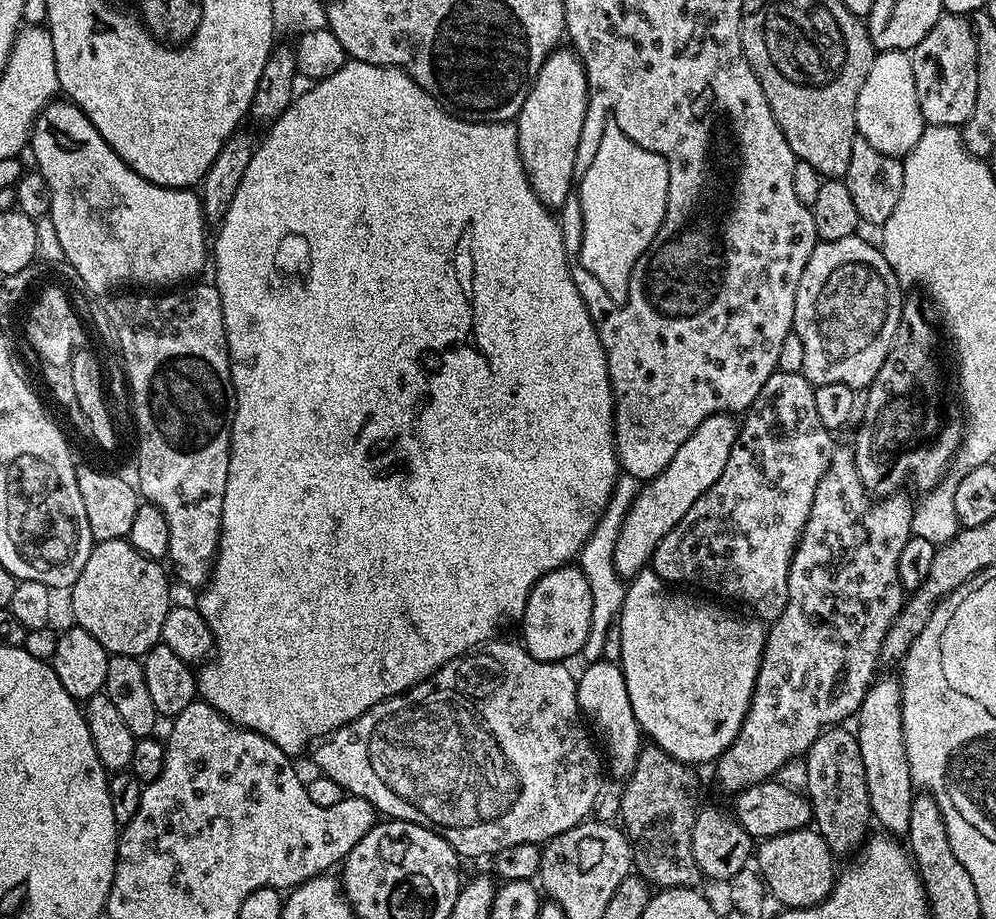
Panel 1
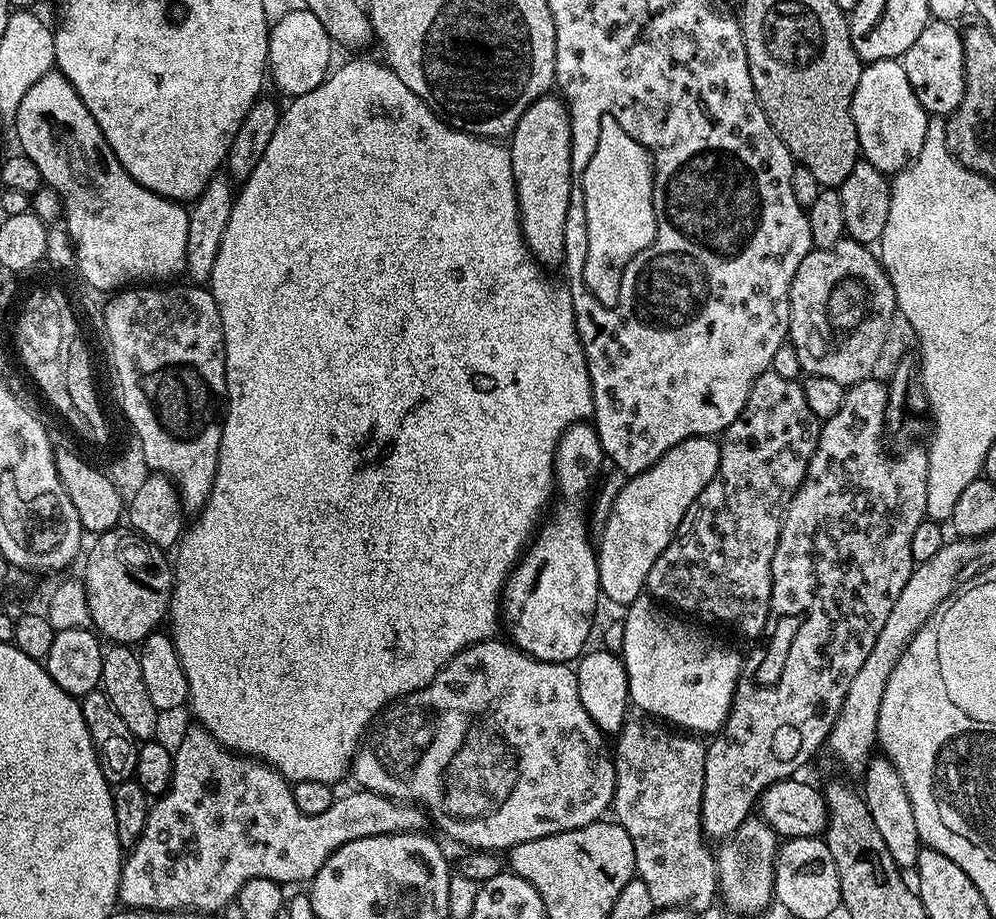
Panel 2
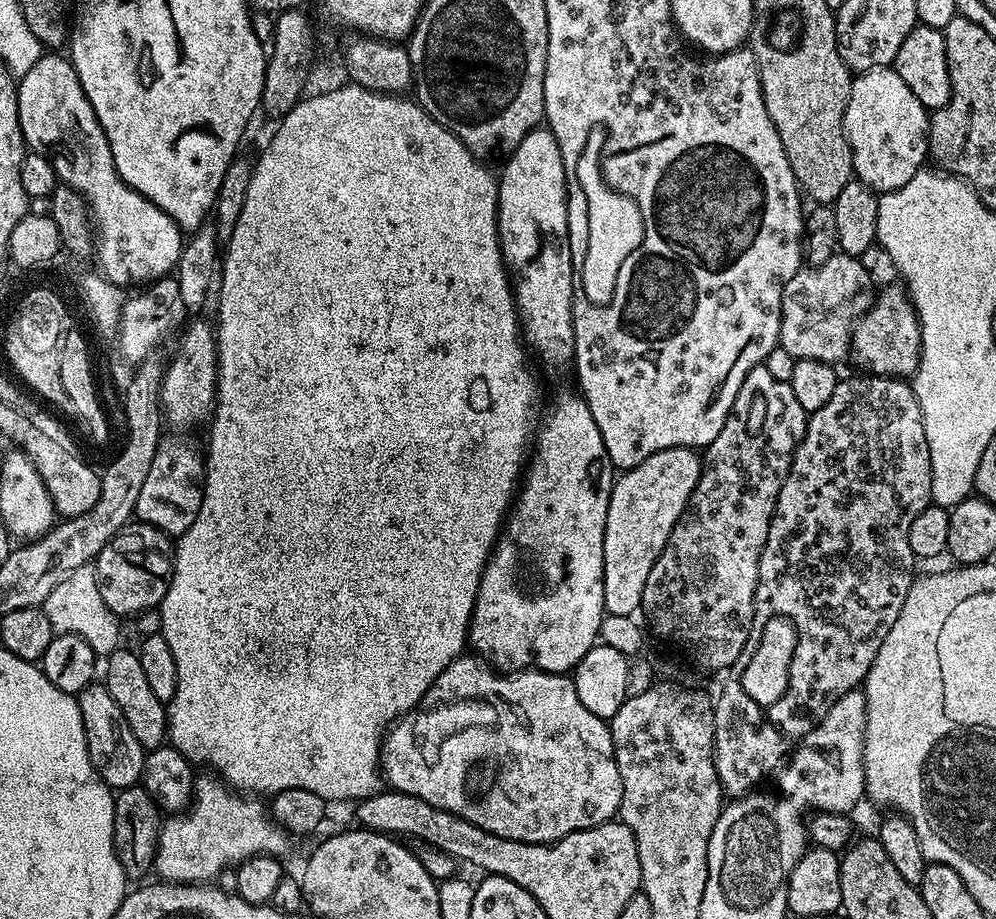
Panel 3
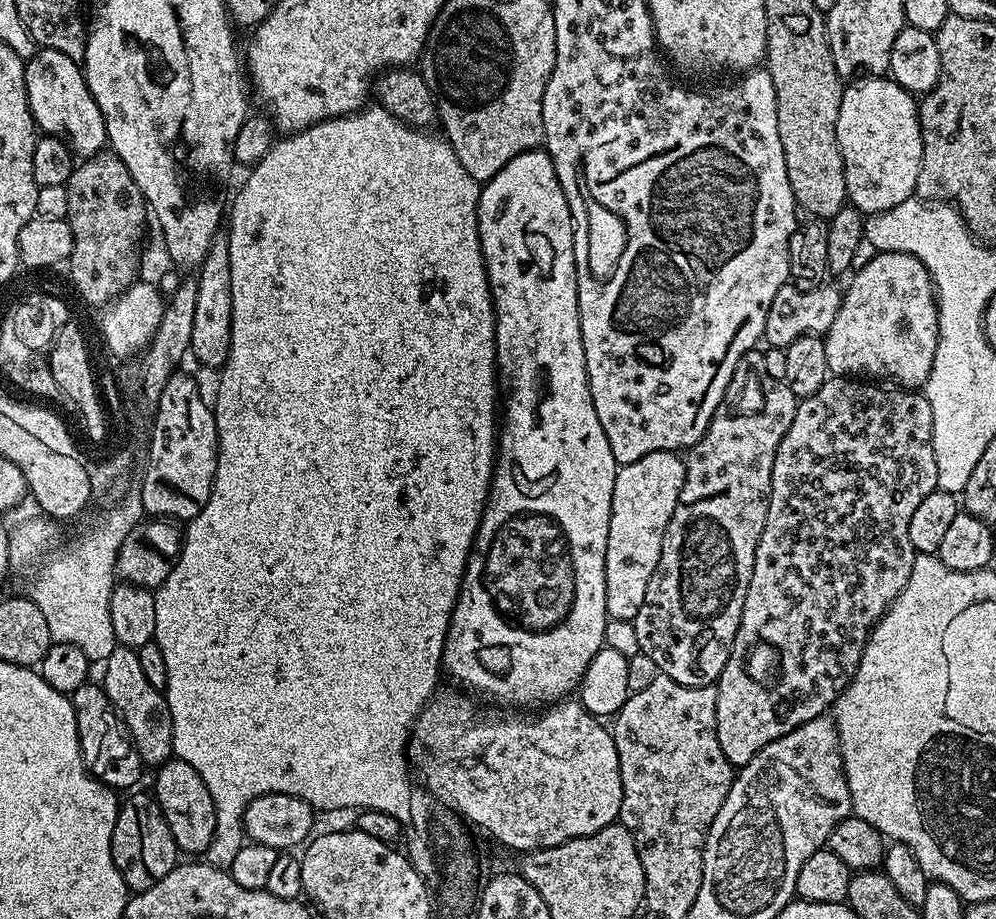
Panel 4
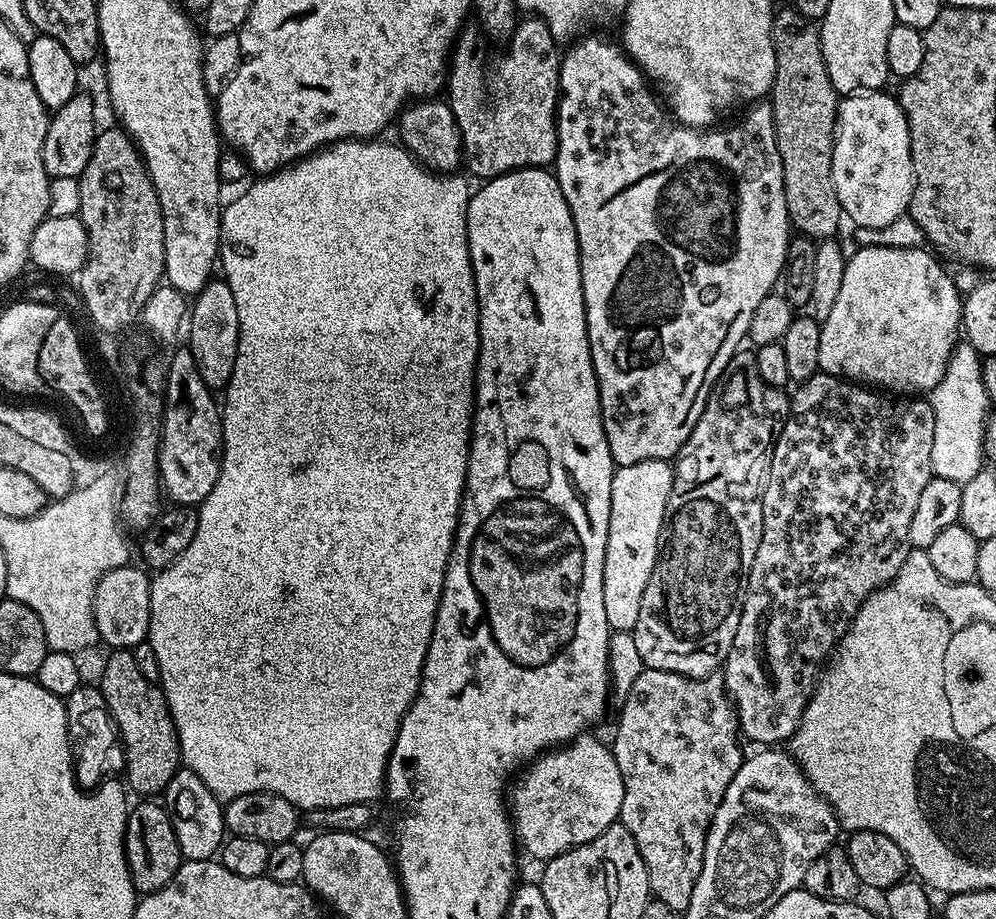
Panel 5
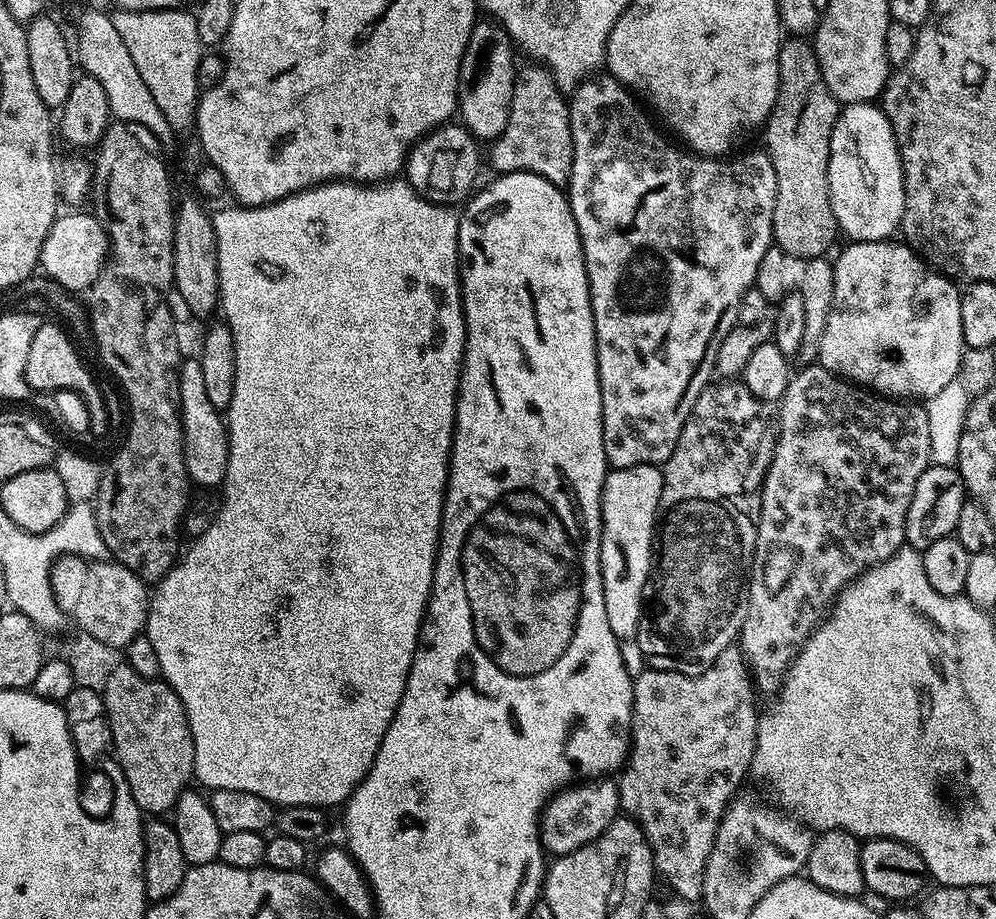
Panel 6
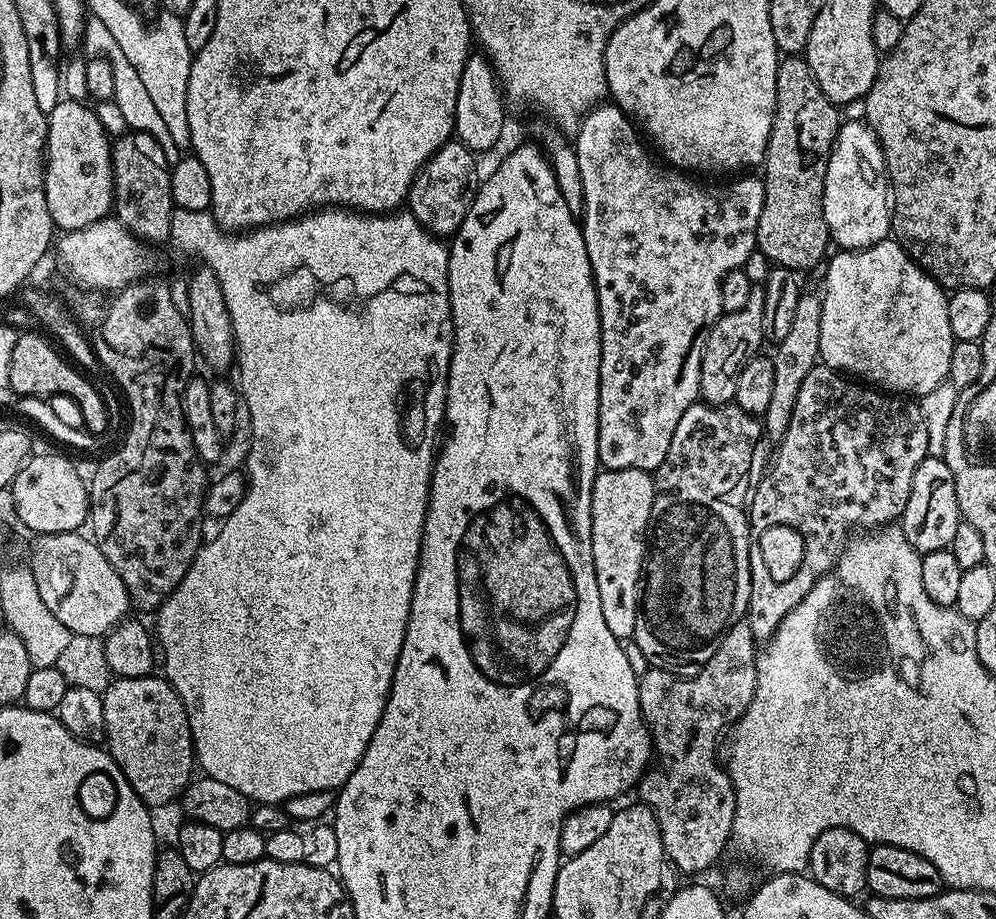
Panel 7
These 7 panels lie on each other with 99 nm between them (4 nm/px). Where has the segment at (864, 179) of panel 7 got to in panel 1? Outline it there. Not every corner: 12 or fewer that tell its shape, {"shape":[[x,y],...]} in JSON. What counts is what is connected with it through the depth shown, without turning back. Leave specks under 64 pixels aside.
{"shape":[[880,52],[856,130],[903,158],[925,127],[908,52]]}

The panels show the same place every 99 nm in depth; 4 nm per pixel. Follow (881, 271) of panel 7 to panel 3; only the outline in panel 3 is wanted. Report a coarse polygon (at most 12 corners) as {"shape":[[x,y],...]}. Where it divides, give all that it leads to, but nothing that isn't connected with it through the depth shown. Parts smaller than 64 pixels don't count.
{"shape":[[903,287],[855,321],[850,352],[877,376],[920,367],[920,319]]}

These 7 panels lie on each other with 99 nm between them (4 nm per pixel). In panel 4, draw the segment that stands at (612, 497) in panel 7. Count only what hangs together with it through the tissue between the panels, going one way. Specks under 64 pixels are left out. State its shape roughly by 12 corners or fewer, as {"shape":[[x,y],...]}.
{"shape":[[684,460],[617,471],[606,610],[635,621],[678,506]]}

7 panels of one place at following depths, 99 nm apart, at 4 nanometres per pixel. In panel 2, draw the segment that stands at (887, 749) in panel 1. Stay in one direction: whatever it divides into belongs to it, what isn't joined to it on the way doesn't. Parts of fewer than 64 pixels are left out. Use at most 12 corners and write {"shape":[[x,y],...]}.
{"shape":[[887,756],[869,759],[862,795],[890,858],[915,869],[922,845],[910,794]]}

